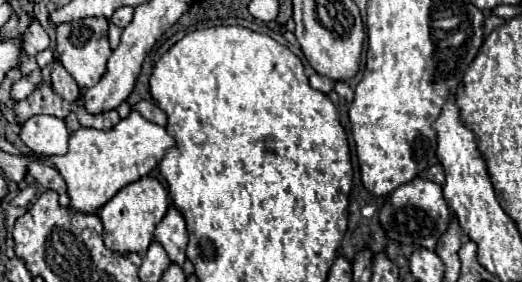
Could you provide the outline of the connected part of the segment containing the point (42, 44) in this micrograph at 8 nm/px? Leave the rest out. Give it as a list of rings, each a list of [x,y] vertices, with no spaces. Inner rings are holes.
[[[32,19],[28,29],[24,31],[24,53],[36,55],[50,47],[50,37],[44,31],[44,27],[38,23],[38,19]]]

